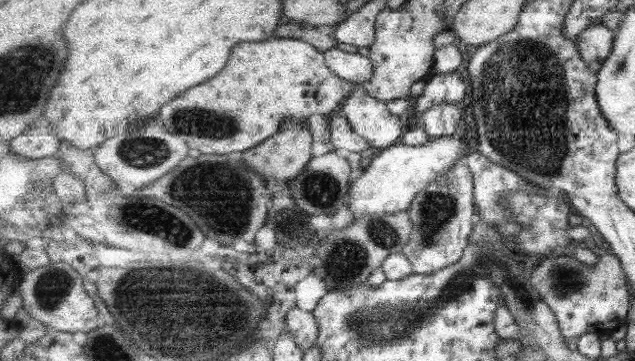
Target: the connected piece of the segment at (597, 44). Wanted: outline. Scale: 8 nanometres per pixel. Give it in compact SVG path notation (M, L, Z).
M602 23L589 26L578 37L583 59L595 73L600 71L609 58L613 39L615 39L615 34L612 29L605 27Z

